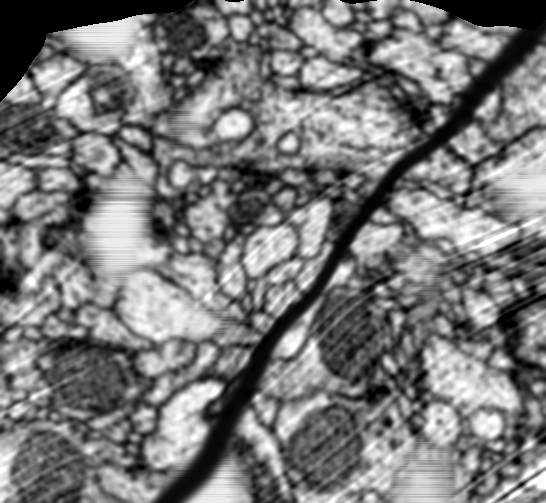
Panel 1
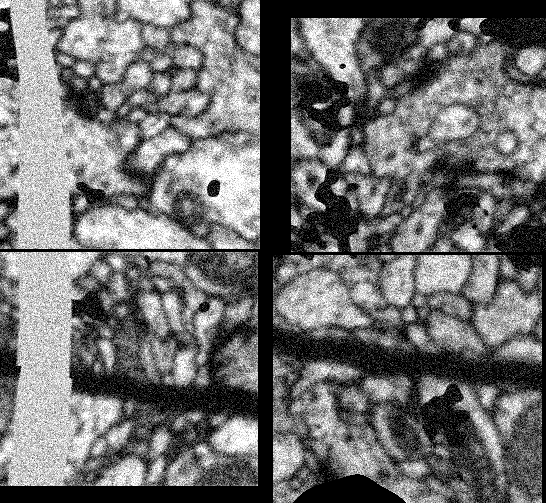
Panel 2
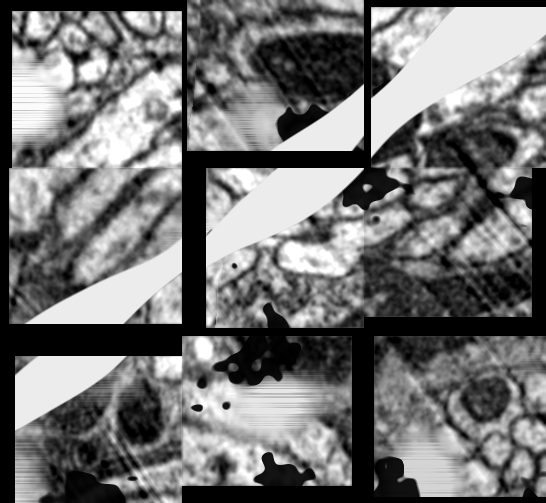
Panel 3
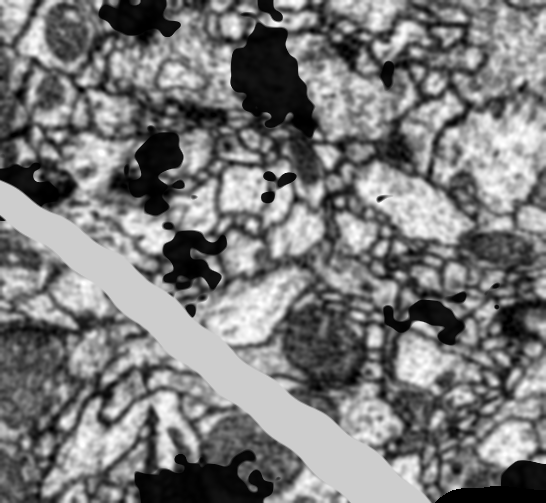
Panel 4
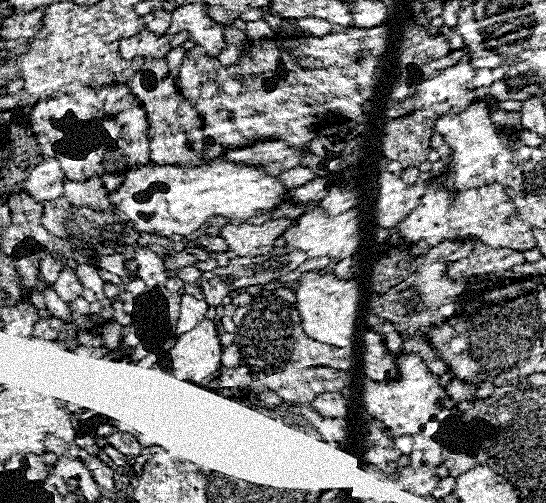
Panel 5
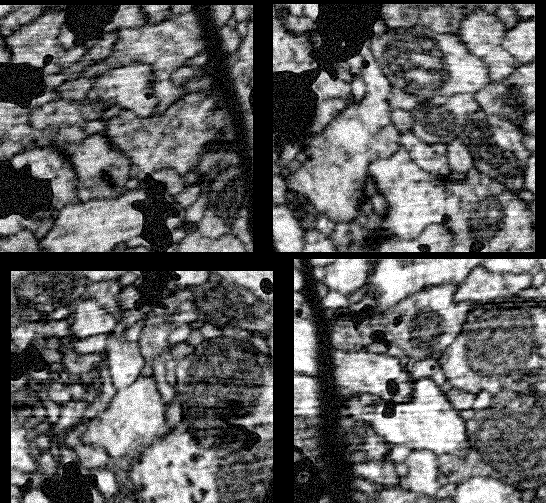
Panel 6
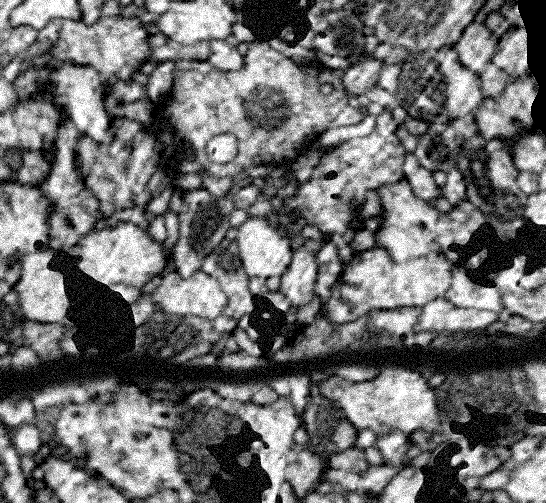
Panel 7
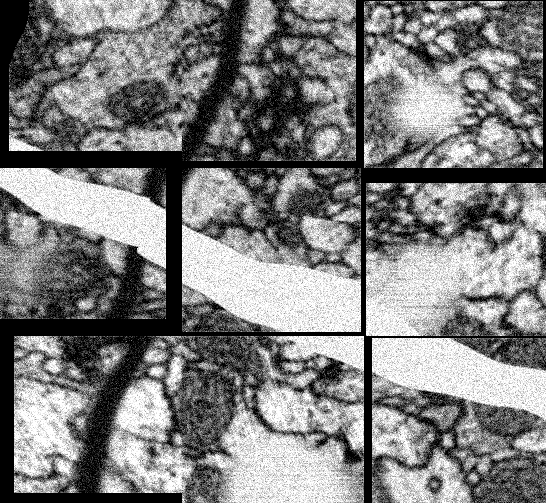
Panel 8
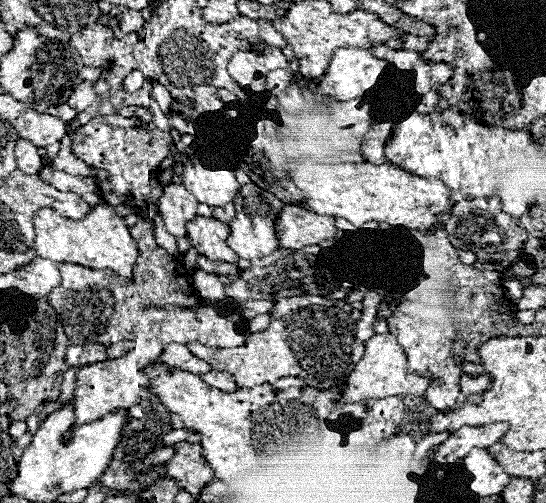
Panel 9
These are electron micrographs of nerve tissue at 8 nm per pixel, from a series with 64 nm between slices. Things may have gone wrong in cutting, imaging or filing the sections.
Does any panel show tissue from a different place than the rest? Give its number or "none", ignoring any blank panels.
3

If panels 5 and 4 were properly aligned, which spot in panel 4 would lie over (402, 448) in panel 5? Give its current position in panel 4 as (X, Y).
(94, 494)

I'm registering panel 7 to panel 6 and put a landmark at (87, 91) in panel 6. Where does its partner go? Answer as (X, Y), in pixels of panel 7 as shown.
(39, 93)

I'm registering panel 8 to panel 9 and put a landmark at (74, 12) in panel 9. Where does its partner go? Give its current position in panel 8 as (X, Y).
(516, 31)

